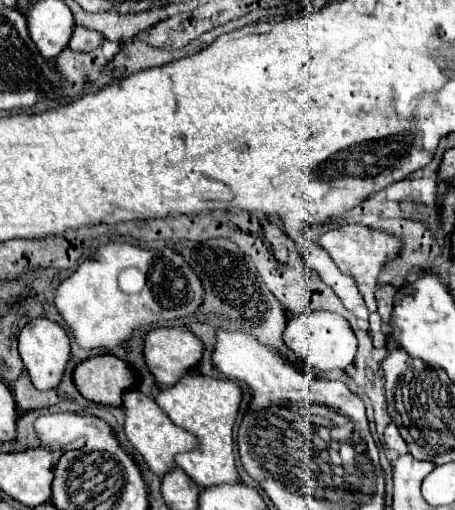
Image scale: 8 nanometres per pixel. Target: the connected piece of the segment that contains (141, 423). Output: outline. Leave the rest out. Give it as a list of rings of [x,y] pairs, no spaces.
[[[131,389],[125,393],[123,411],[125,411],[125,435],[127,435],[127,439],[145,457],[145,463],[149,465],[149,469],[159,477],[167,475],[169,471],[173,471],[177,467],[177,463],[175,463],[177,453],[193,451],[199,445],[199,439],[193,433],[183,431],[181,427],[171,423],[171,419],[165,415],[165,411],[159,409],[151,397],[143,395],[137,389]]]

